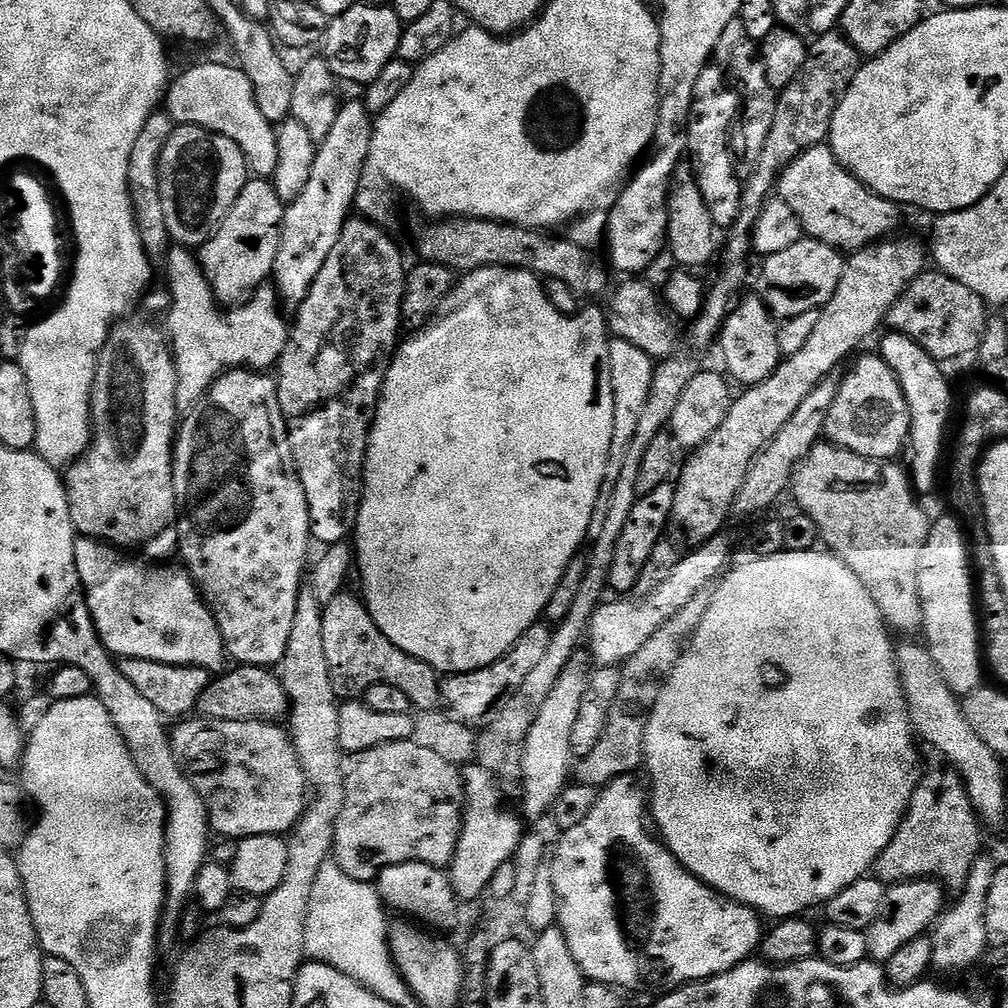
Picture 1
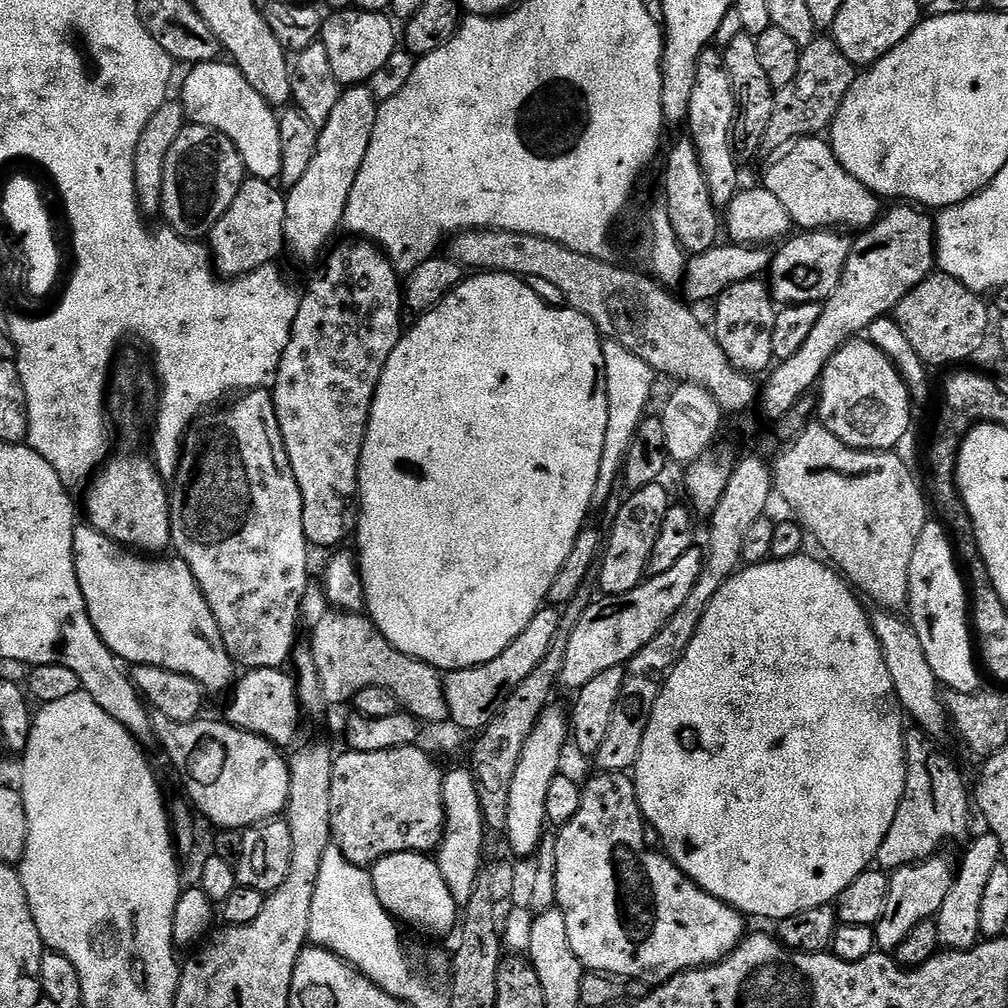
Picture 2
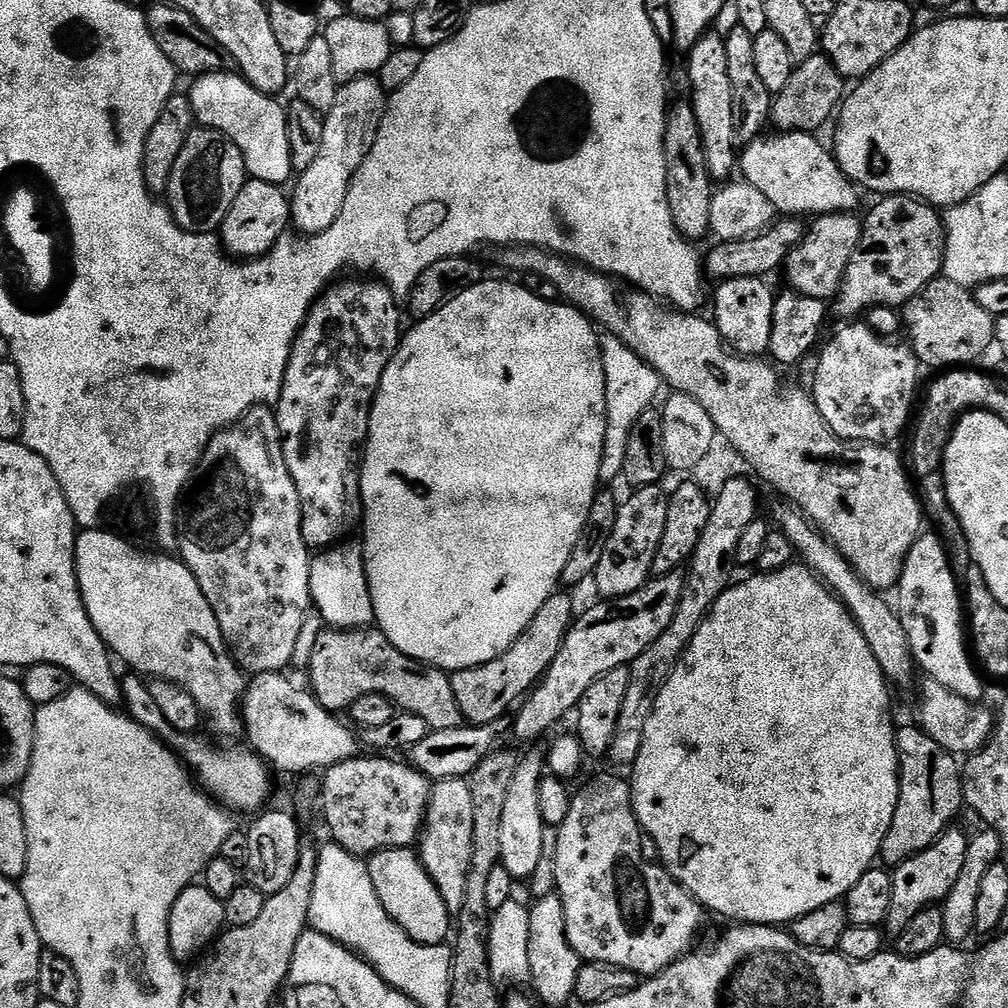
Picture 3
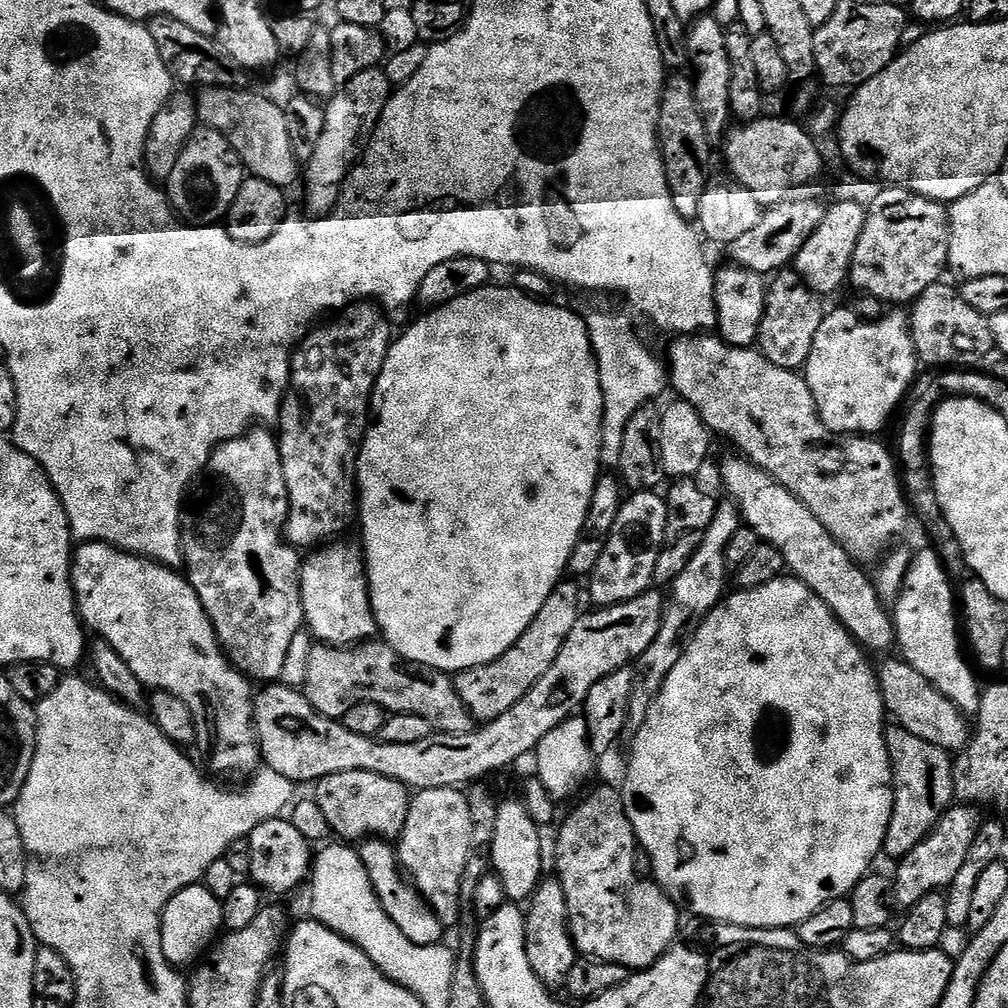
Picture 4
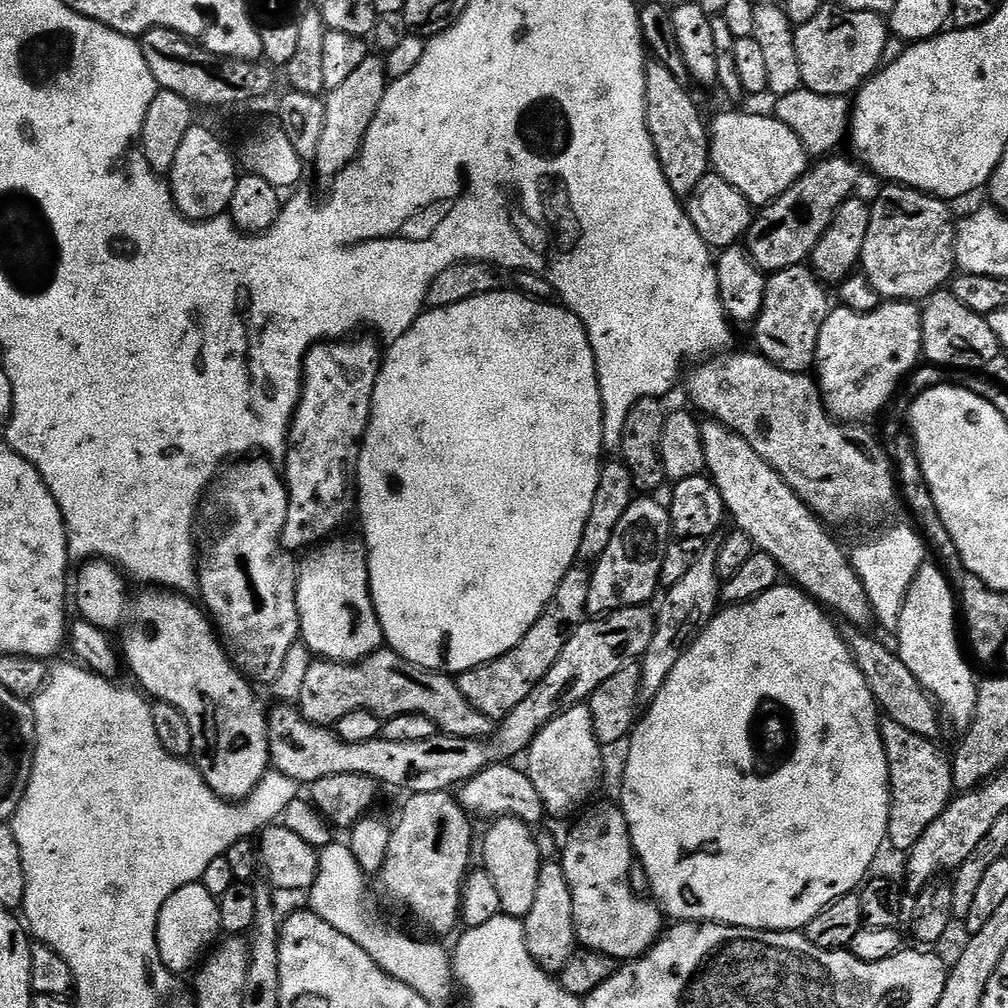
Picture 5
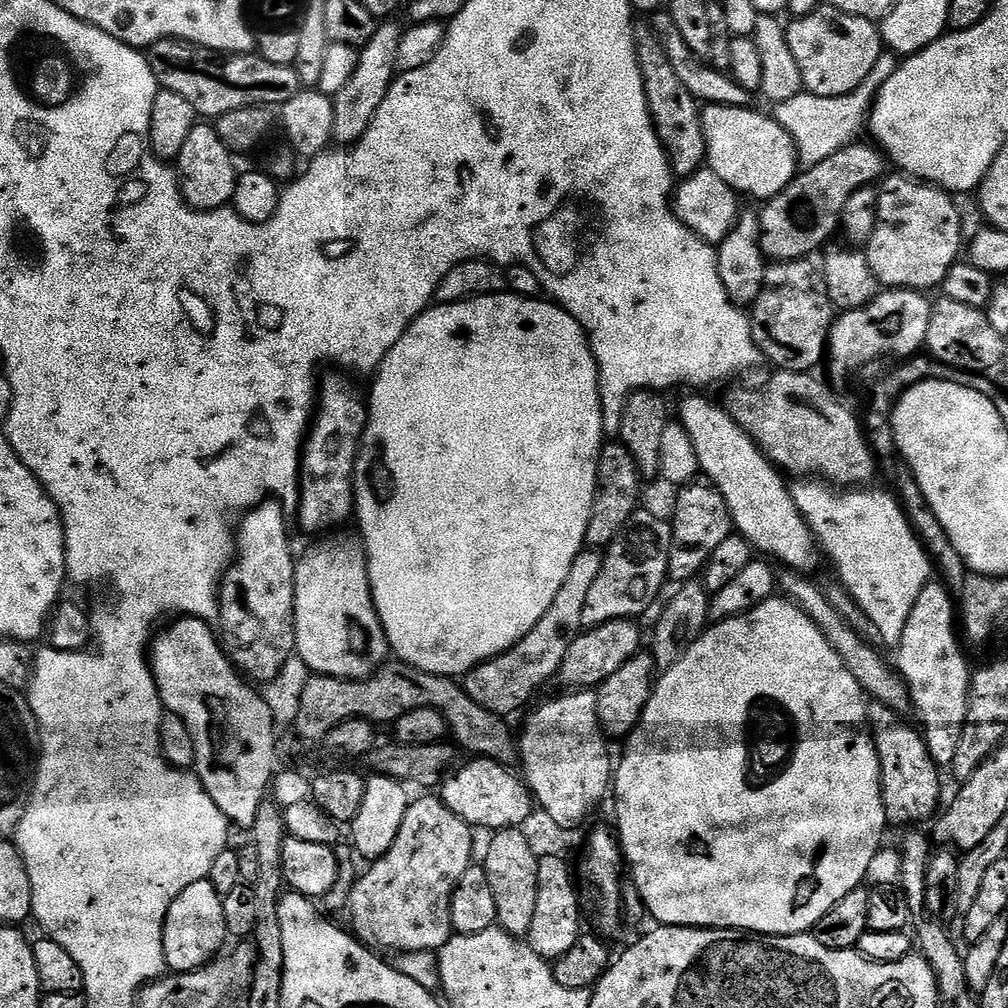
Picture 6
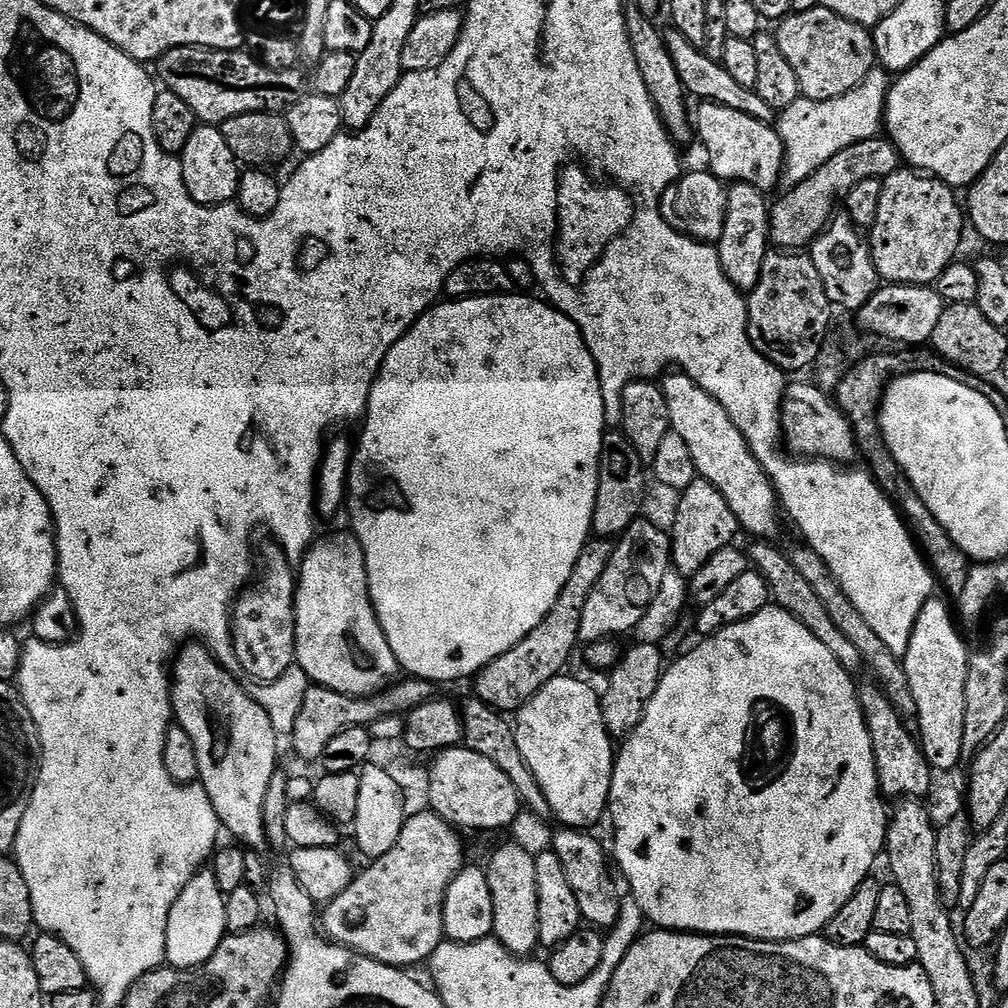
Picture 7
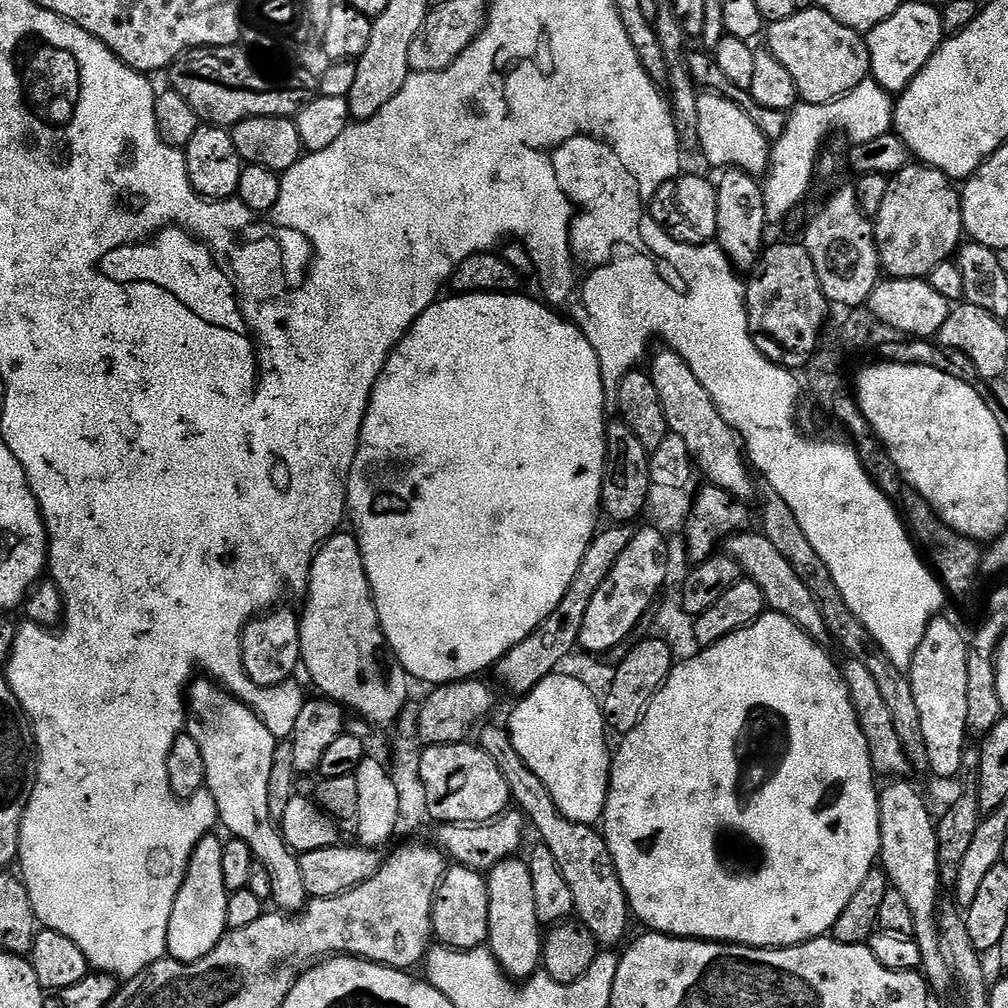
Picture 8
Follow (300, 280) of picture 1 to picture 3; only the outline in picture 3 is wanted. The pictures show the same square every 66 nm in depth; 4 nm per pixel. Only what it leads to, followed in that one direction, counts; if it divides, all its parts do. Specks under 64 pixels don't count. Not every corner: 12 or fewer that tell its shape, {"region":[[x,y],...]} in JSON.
{"region":[[375,75],[340,84],[322,150],[290,192],[290,224],[325,232],[384,117]]}

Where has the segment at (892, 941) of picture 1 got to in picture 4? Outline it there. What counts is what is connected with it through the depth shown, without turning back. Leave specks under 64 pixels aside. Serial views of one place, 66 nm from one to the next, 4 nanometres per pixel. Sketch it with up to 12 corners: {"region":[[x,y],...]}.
{"region":[[953,806],[899,857],[897,905],[907,910],[946,890],[982,823]]}

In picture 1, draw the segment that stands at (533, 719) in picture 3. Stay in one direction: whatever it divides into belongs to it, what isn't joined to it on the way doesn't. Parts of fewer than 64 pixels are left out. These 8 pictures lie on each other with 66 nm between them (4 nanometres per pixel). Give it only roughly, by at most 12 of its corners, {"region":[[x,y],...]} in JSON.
{"region":[[711,536],[650,594],[601,603],[586,644],[623,665],[682,606],[719,581],[732,544]]}

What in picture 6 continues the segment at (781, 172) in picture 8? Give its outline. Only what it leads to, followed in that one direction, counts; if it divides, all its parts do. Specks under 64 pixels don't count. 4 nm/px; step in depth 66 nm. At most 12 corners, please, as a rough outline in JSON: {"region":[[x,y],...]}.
{"region":[[881,52],[850,94],[810,91],[775,105],[804,168],[861,139],[898,67]]}

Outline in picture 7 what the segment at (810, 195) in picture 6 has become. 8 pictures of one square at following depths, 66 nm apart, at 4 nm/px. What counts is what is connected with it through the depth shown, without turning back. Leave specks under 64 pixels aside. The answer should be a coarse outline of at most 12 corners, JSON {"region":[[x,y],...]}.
{"region":[[883,135],[838,150],[771,205],[771,243],[808,250],[858,182],[902,167]]}

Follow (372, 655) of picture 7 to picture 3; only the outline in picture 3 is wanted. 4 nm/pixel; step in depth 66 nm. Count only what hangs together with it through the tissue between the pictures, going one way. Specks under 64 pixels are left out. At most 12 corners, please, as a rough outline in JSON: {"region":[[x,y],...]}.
{"region":[[364,545],[323,549],[310,594],[332,630],[376,624]]}

